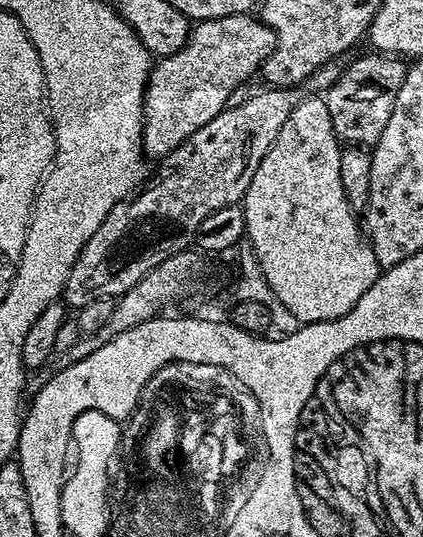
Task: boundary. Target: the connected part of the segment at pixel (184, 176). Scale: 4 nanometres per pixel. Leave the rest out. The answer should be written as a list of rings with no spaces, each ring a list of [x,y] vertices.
[[[268,86],[266,90],[249,97],[245,105],[224,107],[209,125],[201,125],[197,133],[163,156],[158,164],[159,180],[148,191],[140,190],[130,201],[118,203],[101,221],[66,278],[61,297],[68,308],[78,311],[95,300],[118,300],[161,261],[188,250],[194,244],[197,225],[209,213],[242,200],[257,165],[277,141],[281,125],[305,97],[302,86]]]

